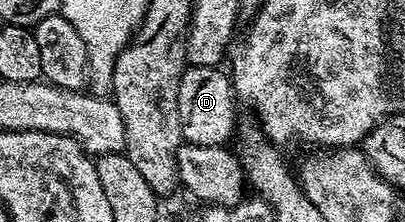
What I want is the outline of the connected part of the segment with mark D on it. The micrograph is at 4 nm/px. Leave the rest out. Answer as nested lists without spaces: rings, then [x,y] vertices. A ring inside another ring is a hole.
[[[186,66],[179,85],[179,109],[181,122],[185,125],[184,142],[186,143],[219,147],[228,144],[229,138],[230,140],[234,138],[235,128],[238,126],[238,104],[235,102],[235,92],[230,76],[226,72],[224,75],[221,70],[220,66]]]

